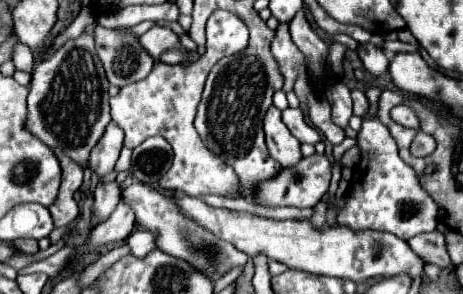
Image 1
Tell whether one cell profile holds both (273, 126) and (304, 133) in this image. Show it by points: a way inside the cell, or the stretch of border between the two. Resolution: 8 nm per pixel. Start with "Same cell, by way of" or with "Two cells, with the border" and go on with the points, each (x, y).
Two cells, with the border (282, 111), (281, 117), (284, 121), (284, 124), (286, 124), (288, 130), (290, 130), (290, 132), (301, 143)

